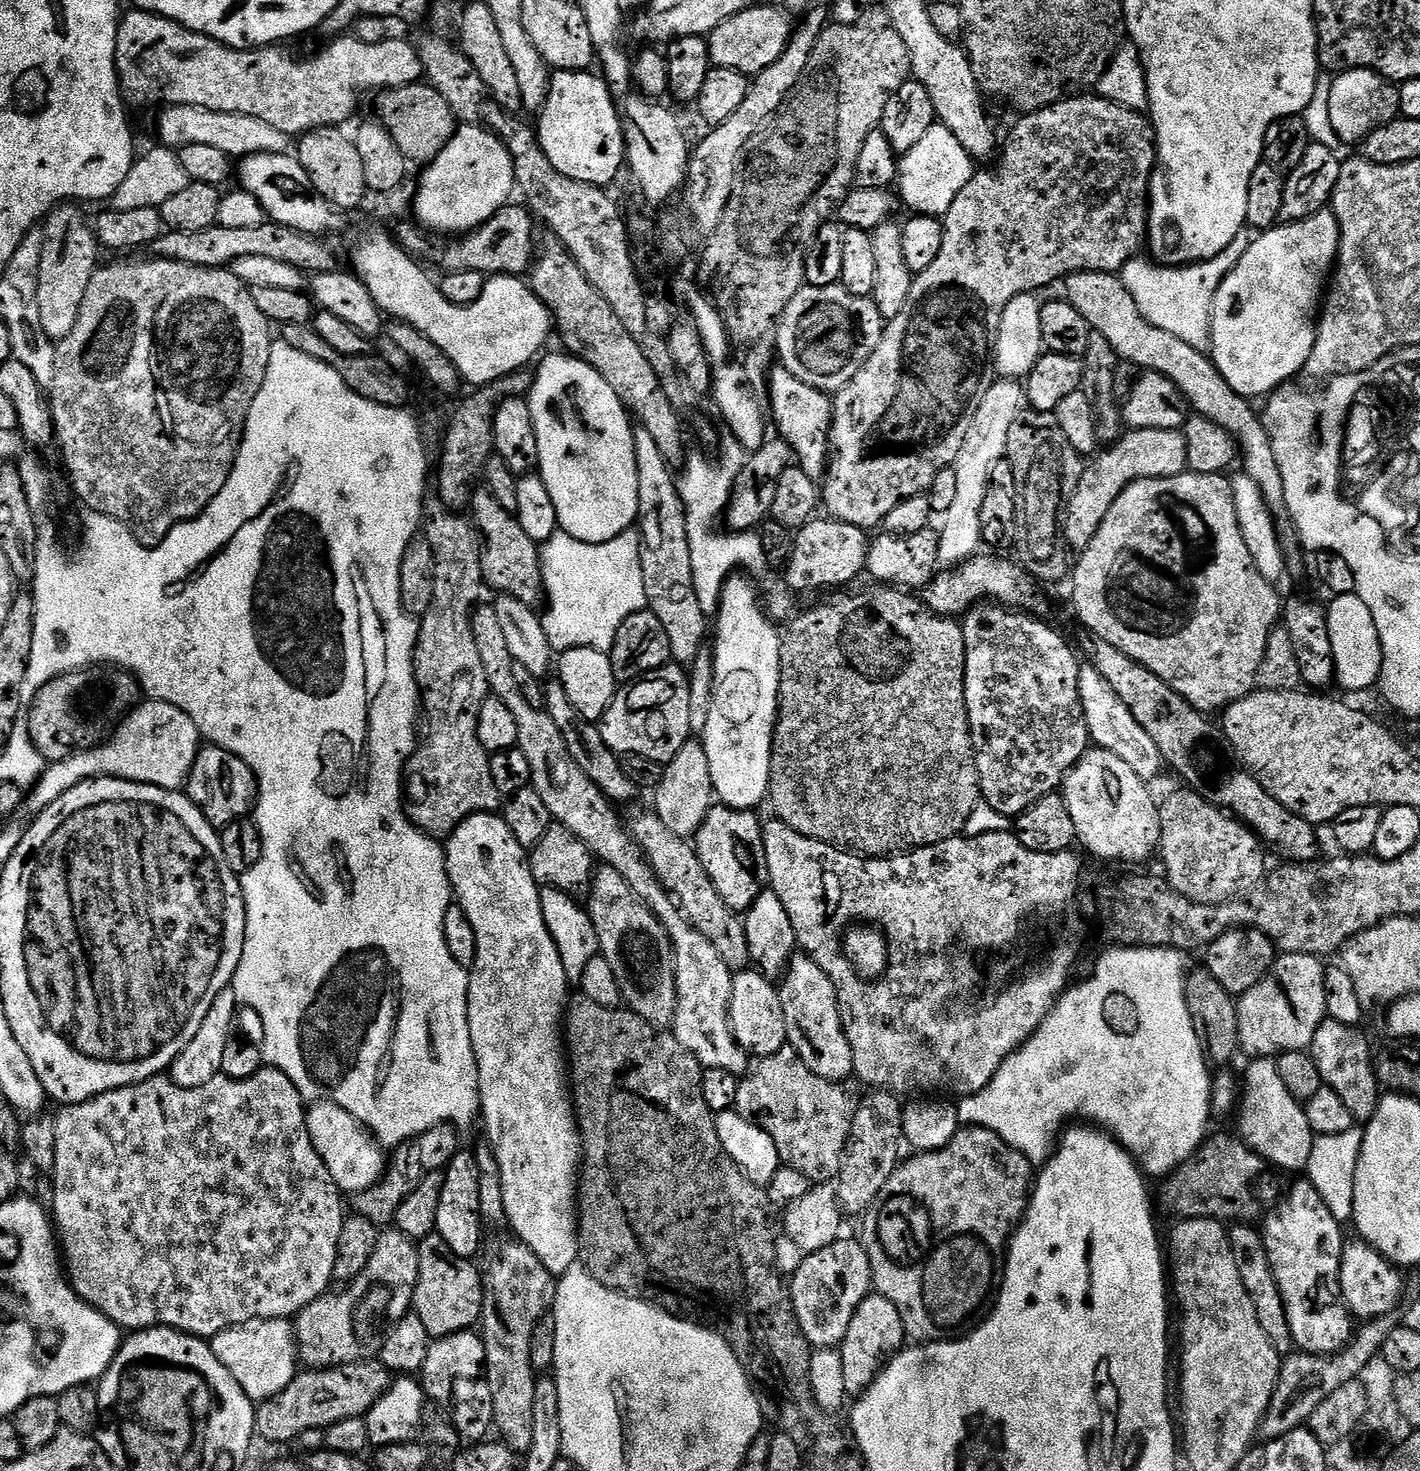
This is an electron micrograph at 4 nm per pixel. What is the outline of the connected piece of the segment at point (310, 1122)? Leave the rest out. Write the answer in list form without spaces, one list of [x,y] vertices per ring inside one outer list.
[[[317,1099],[307,1105],[306,1111],[306,1130],[310,1130],[310,1142],[314,1142],[318,1158],[326,1162],[326,1170],[330,1170],[330,1178],[334,1178],[341,1193],[355,1194],[374,1186],[382,1174],[382,1148],[376,1137],[358,1118],[354,1118],[354,1114],[350,1114],[350,1110],[342,1110],[342,1106],[333,1100]]]

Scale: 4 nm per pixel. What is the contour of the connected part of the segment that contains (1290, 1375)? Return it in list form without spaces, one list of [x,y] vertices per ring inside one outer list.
[[[1391,1315],[1363,1321],[1355,1329],[1347,1346],[1335,1356],[1315,1356],[1299,1350],[1293,1351],[1293,1356],[1285,1355],[1280,1365],[1274,1398],[1260,1423],[1259,1439],[1267,1442],[1274,1438],[1282,1438],[1295,1428],[1305,1427],[1314,1410],[1318,1410],[1318,1406],[1322,1406],[1322,1402],[1326,1402],[1326,1398],[1330,1398],[1330,1394],[1334,1394],[1338,1386],[1346,1386],[1346,1382],[1363,1377],[1368,1363],[1380,1356],[1390,1330],[1398,1327],[1396,1319],[1395,1315]]]

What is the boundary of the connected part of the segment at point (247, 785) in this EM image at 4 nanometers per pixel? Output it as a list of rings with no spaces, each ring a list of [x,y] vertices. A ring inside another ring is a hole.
[[[205,743],[194,758],[194,766],[188,775],[186,794],[190,802],[194,802],[194,806],[198,806],[198,810],[202,810],[205,818],[217,829],[225,828],[234,820],[245,819],[255,809],[258,795],[256,776],[250,766],[246,766],[242,758],[230,754],[230,750],[219,748],[217,744]]]

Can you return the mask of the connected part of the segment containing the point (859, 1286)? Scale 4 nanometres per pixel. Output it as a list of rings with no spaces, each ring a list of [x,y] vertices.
[[[841,1238],[803,1257],[801,1266],[790,1276],[790,1291],[798,1326],[813,1349],[836,1348],[843,1344],[854,1310],[873,1291],[870,1258],[859,1239]]]

